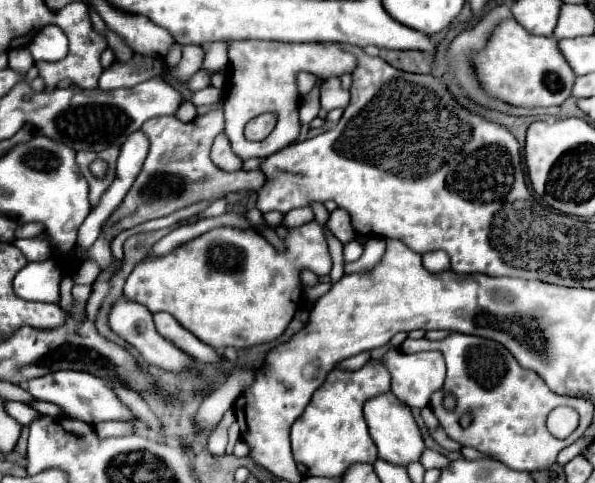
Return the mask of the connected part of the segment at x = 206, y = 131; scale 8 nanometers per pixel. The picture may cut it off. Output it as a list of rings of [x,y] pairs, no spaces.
[[[217,107],[215,111],[207,115],[195,117],[189,123],[183,123],[177,117],[153,117],[145,121],[141,131],[149,139],[149,153],[143,161],[143,167],[137,179],[127,191],[125,199],[103,223],[101,233],[107,239],[115,239],[121,231],[127,231],[149,219],[171,215],[193,203],[213,201],[213,199],[225,197],[229,193],[239,193],[239,191],[259,191],[265,183],[265,175],[261,169],[257,171],[239,169],[239,171],[229,173],[229,171],[219,169],[211,161],[209,153],[211,153],[213,139],[217,133],[223,131],[223,127],[225,127],[225,121],[223,121],[221,107]]]

